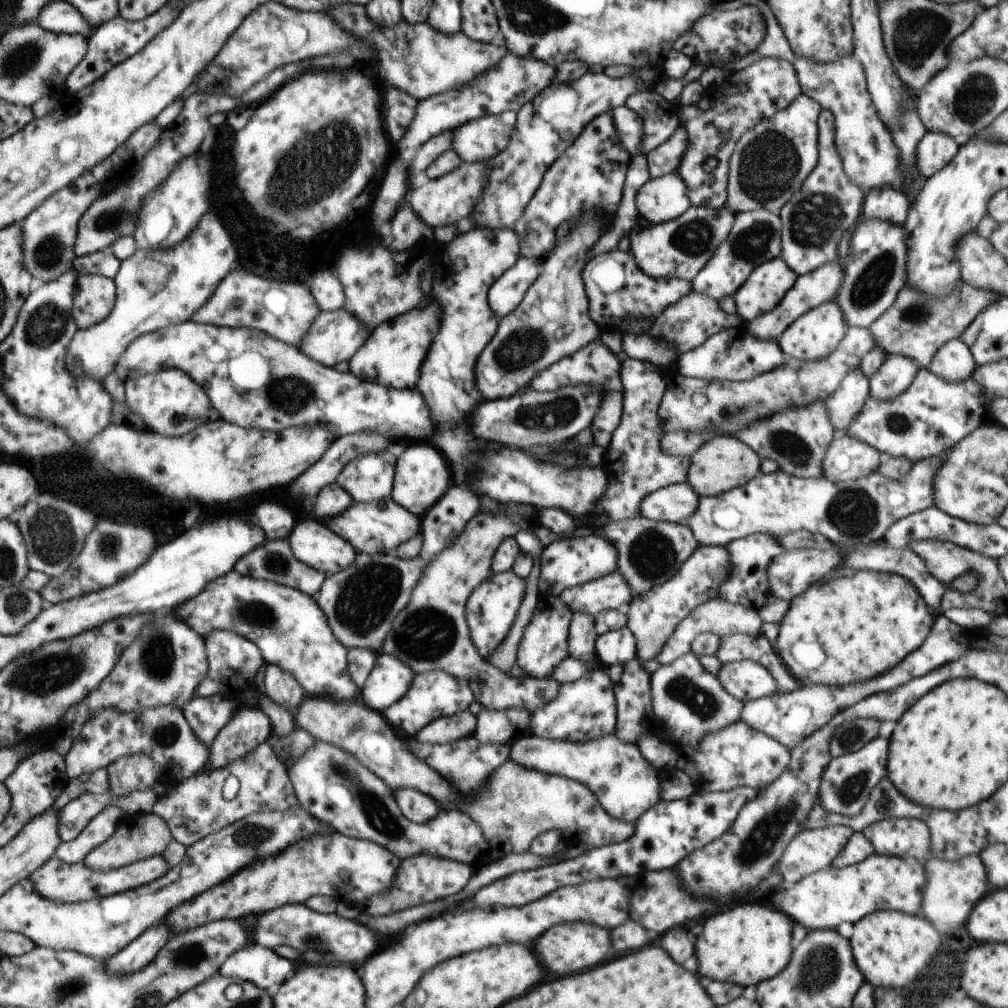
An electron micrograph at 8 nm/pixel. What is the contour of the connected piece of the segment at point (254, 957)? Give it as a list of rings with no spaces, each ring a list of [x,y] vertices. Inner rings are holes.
[[[252,944],[230,956],[219,973],[225,977],[253,982],[274,996],[280,986],[294,976],[295,971],[293,961],[278,956],[273,949]]]

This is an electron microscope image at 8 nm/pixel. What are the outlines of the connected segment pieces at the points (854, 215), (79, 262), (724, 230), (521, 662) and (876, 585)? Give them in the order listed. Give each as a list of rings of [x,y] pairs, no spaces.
[[[829,110],[820,111],[817,127],[818,162],[806,176],[802,188],[794,192],[790,202],[782,206],[779,212],[782,222],[781,258],[797,275],[836,261],[838,243],[844,232],[860,221],[863,212],[865,195],[844,172],[842,159],[835,146],[834,117]]]
[[[112,248],[77,257],[75,269],[80,275],[101,275],[110,279],[117,277],[122,266],[122,261],[113,254]]]
[[[690,206],[682,216],[665,223],[652,224],[640,216],[632,228],[630,254],[640,270],[652,278],[692,280],[710,260],[716,248],[728,238],[735,214],[726,207]]]
[[[539,595],[534,616],[532,616],[530,624],[524,629],[522,640],[517,648],[516,664],[524,670],[526,677],[550,678],[554,668],[569,655],[568,637],[572,615],[572,610],[560,600],[560,597]]]
[[[858,570],[850,576],[838,576],[828,582],[812,584],[804,594],[793,598],[778,625],[774,648],[784,666],[799,681],[846,686],[884,674],[918,650],[930,634],[935,617],[910,580],[897,574]]]

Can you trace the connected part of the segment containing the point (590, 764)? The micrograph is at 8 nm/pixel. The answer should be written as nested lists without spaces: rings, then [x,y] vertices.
[[[614,733],[596,738],[590,742],[560,742],[560,740],[544,740],[538,736],[526,736],[512,746],[512,754],[516,762],[522,762],[526,768],[534,768],[546,774],[553,774],[575,780],[588,786],[602,808],[612,818],[635,823],[648,809],[652,808],[660,796],[660,776],[658,770],[646,762],[637,744],[626,744]]]

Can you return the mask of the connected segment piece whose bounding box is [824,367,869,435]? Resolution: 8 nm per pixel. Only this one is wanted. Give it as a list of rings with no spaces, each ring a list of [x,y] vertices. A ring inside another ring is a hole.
[[[860,367],[850,370],[840,386],[825,400],[826,412],[836,435],[846,432],[850,422],[860,414],[869,395],[869,378]]]

